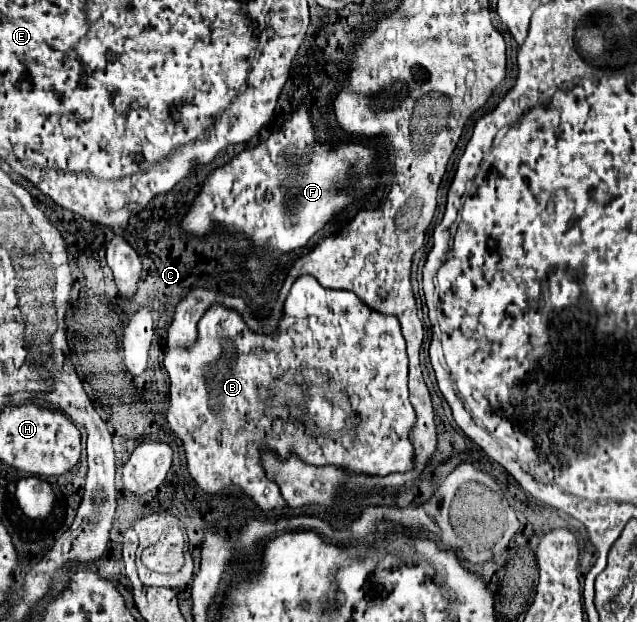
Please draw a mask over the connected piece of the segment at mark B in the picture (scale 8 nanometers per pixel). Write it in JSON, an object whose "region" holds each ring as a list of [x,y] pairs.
{"region":[[[301,275],[293,283],[291,293],[285,301],[285,315],[279,323],[279,337],[277,339],[249,331],[249,327],[243,325],[243,319],[237,311],[227,309],[223,305],[213,305],[199,321],[199,341],[195,343],[195,347],[191,347],[191,349],[167,349],[165,351],[165,369],[170,379],[167,421],[171,425],[171,431],[185,445],[187,467],[189,467],[193,481],[207,493],[217,493],[217,491],[229,487],[229,483],[233,483],[233,485],[241,487],[241,491],[247,493],[253,501],[257,501],[260,509],[264,512],[285,508],[287,504],[278,485],[269,481],[261,469],[259,447],[271,449],[278,455],[280,461],[285,461],[289,455],[295,454],[299,455],[303,461],[313,463],[313,465],[329,465],[331,463],[331,465],[341,465],[341,467],[347,467],[355,473],[367,473],[367,475],[389,475],[395,471],[413,469],[413,445],[409,441],[409,431],[415,425],[415,411],[409,403],[408,356],[405,353],[405,341],[401,335],[399,321],[393,315],[383,315],[383,313],[373,311],[351,291],[325,289],[319,285],[319,281],[315,277]]]}

